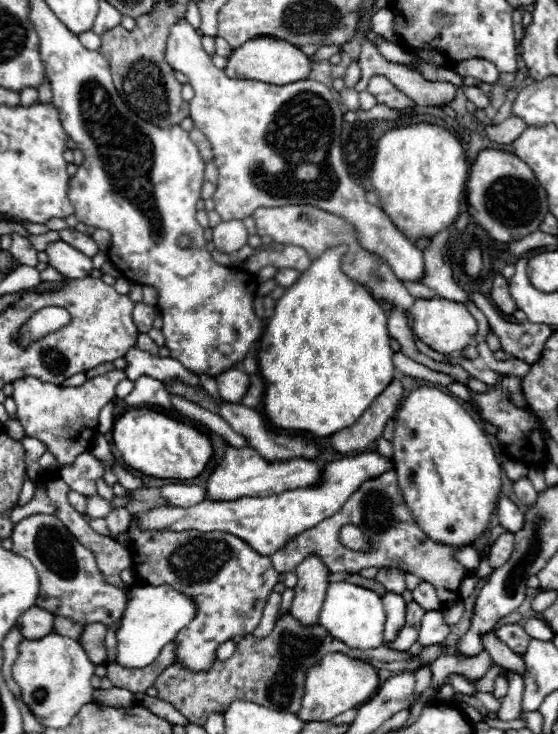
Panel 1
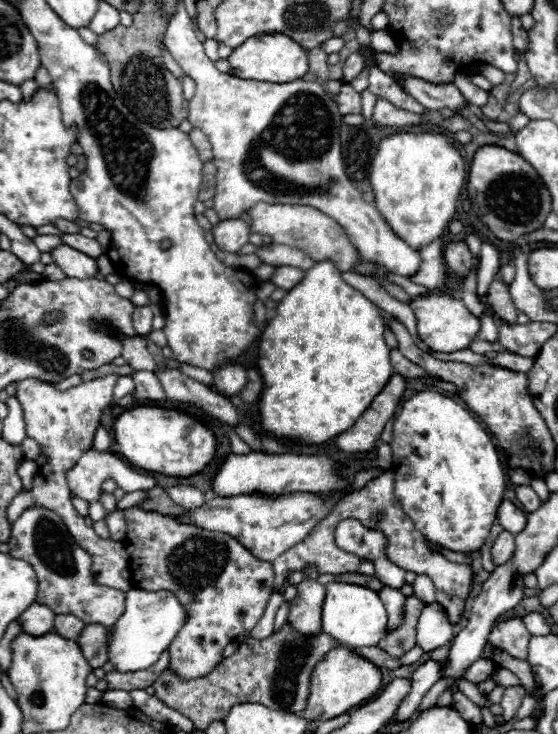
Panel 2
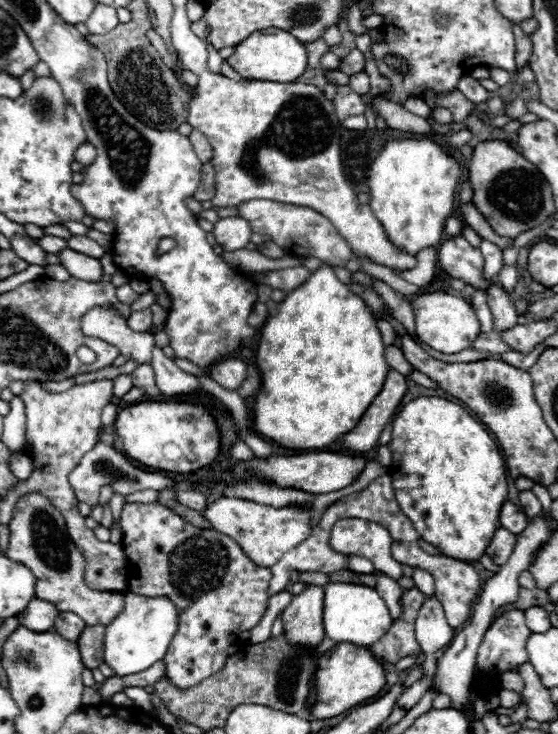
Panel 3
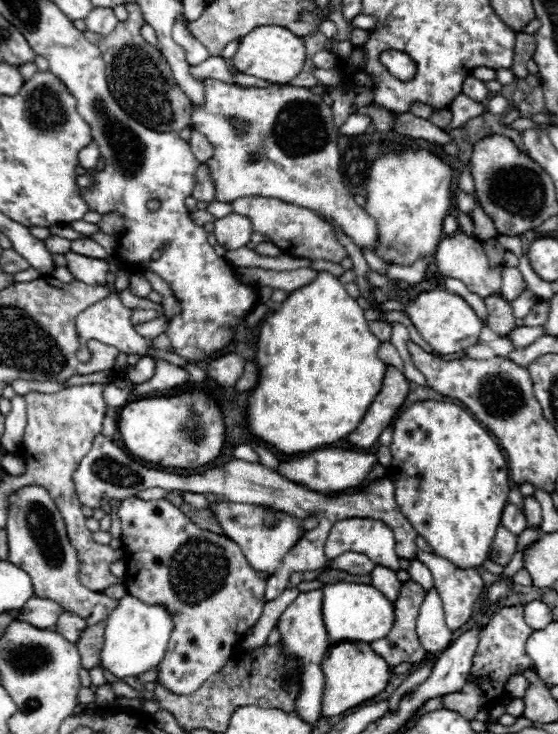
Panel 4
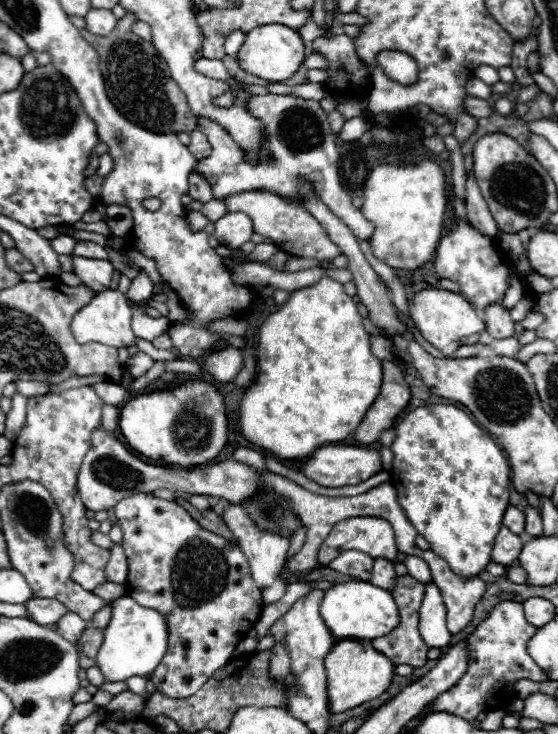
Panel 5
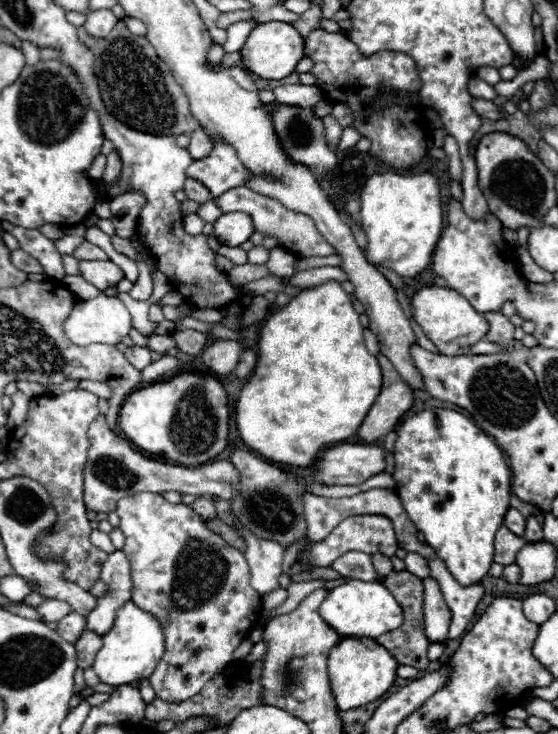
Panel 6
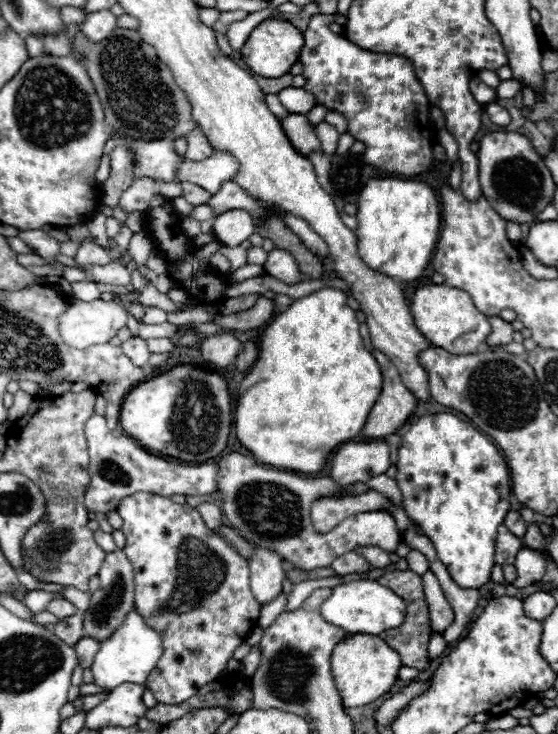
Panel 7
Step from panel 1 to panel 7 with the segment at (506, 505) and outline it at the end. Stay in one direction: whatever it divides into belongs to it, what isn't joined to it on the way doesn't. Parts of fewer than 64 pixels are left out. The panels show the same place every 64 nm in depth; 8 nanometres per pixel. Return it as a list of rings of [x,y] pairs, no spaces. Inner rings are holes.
[[[510,510],[510,514],[504,518],[504,524],[518,538],[522,538],[526,534],[526,528],[528,528],[528,522],[523,520],[520,512],[516,512],[516,510]]]

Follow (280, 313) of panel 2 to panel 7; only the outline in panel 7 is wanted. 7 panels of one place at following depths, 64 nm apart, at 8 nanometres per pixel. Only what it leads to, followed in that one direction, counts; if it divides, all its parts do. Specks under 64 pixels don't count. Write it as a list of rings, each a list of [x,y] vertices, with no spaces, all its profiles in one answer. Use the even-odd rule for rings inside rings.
[[[320,288],[294,300],[284,312],[274,314],[260,338],[260,354],[252,370],[238,388],[236,436],[252,456],[278,470],[320,472],[334,448],[356,438],[380,396],[382,372],[376,358],[364,348],[358,332],[356,312],[348,306],[348,296],[340,288]]]

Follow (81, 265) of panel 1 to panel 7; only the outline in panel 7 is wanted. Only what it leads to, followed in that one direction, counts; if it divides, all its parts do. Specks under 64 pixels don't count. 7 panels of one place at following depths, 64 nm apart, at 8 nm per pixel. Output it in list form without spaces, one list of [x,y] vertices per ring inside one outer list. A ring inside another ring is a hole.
[[[110,262],[110,264],[104,264],[104,266],[86,264],[84,266],[84,272],[86,272],[86,276],[92,282],[114,284],[114,286],[126,286],[126,284],[130,284],[128,270],[124,266],[120,266],[120,264],[116,264],[116,262]]]

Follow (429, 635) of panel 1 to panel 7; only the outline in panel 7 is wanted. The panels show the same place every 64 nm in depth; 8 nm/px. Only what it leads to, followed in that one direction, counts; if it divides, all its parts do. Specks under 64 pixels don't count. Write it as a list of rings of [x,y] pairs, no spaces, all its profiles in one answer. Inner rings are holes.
[[[426,572],[422,576],[424,582],[424,594],[426,594],[426,602],[428,602],[428,610],[430,610],[430,632],[440,632],[444,634],[444,630],[452,624],[454,620],[454,612],[448,604],[448,600],[444,598],[444,592],[440,588],[440,582],[434,578],[432,572]]]

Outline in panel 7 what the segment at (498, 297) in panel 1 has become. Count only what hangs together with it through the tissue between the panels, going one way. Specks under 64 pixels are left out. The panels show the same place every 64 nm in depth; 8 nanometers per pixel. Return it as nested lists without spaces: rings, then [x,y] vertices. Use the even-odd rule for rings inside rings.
[[[488,316],[488,318],[490,318],[492,332],[488,334],[488,338],[486,338],[486,344],[490,344],[490,346],[510,344],[510,342],[512,342],[512,334],[514,334],[514,328],[510,326],[510,322],[502,320],[500,316]]]

